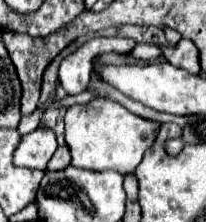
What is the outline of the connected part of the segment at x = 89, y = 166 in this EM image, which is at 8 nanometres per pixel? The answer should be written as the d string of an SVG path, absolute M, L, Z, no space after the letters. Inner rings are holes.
M96 98L88 106L70 106L66 110L66 144L72 154L72 166L86 170L116 170L120 174L132 174L142 162L144 152L156 140L160 124L130 114L122 104L110 98ZM88 106L100 110L100 114L92 116L88 112Z

